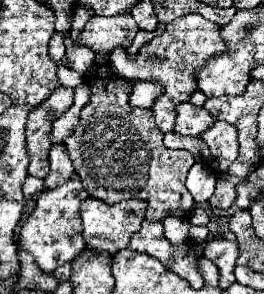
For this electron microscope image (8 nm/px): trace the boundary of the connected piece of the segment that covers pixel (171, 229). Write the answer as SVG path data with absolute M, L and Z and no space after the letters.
M166 216L162 220L164 224L164 236L172 246L184 246L188 244L188 230L190 230L190 222L188 218L180 218L180 216Z

